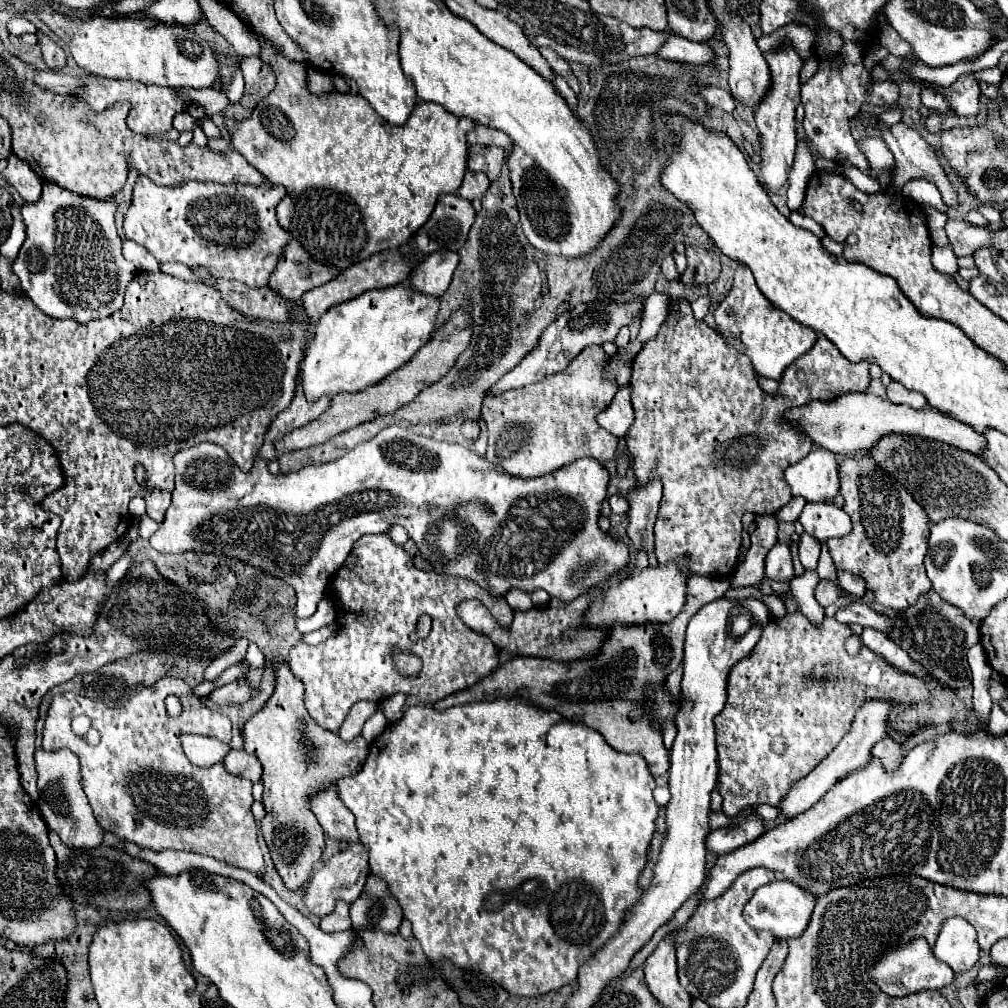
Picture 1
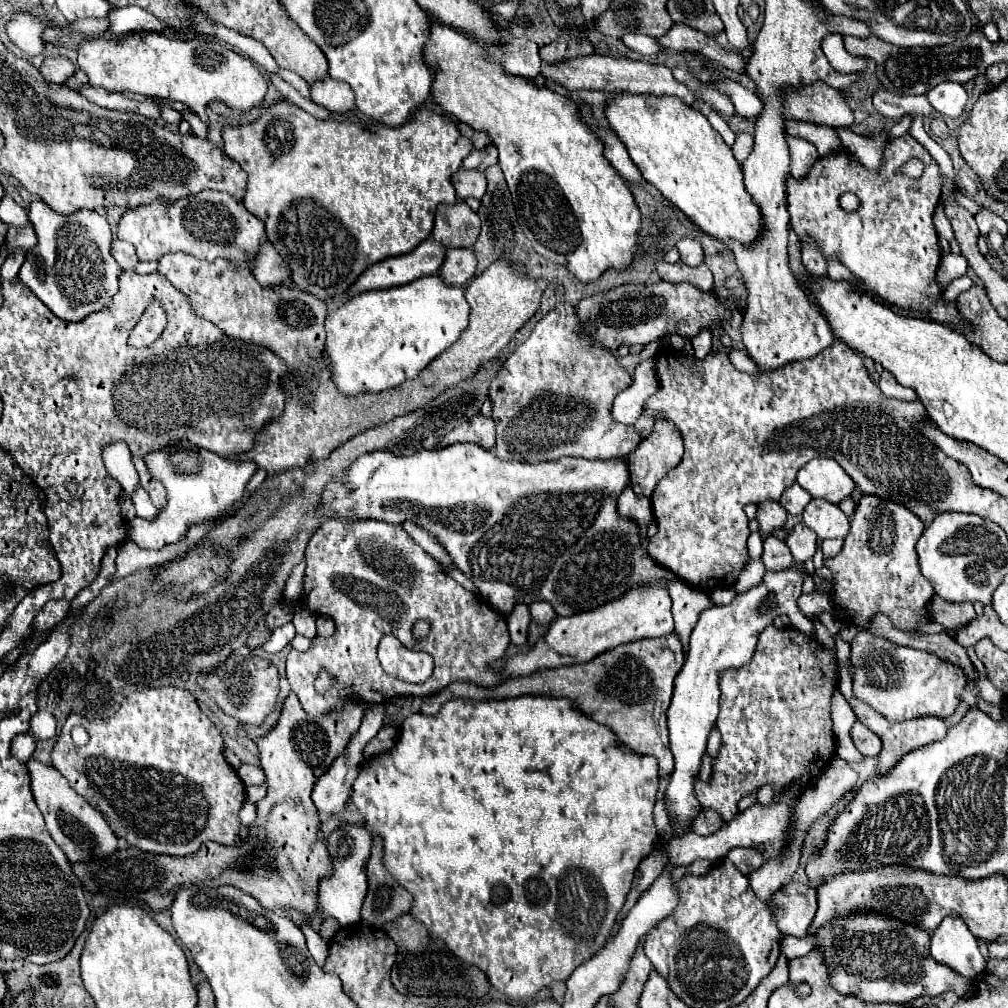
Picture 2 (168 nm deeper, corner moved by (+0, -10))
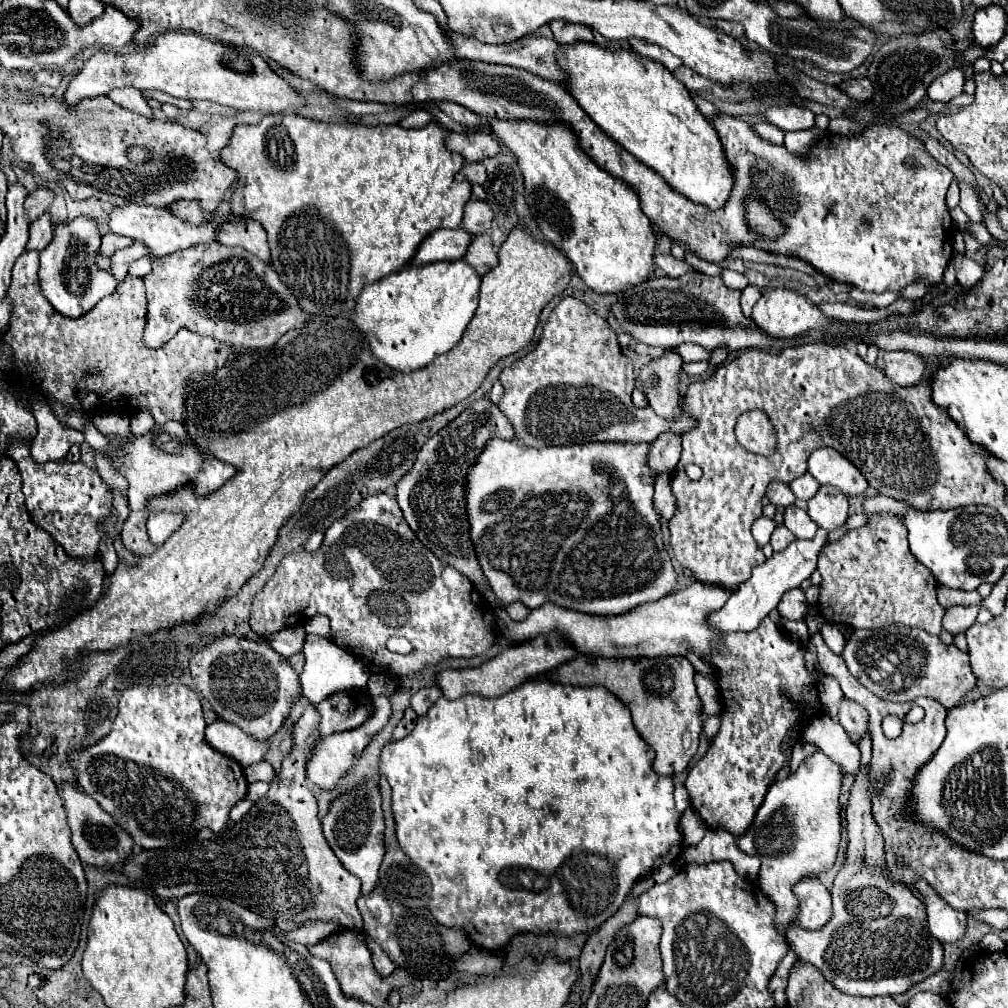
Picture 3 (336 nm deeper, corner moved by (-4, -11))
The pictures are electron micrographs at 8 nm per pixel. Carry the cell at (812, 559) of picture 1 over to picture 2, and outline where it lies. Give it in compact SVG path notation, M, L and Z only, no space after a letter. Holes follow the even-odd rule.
M798 522L786 536L786 544L794 556L796 562L806 562L816 552L816 532L810 530L804 522Z

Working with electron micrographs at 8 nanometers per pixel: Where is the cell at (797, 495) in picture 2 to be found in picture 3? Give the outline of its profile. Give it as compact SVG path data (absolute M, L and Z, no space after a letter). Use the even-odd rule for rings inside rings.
M802 475L802 477L798 477L798 479L794 479L792 483L790 483L790 489L792 489L792 493L796 495L796 499L800 499L800 501L810 501L812 499L812 495L818 491L818 483L814 481L814 477L812 475Z

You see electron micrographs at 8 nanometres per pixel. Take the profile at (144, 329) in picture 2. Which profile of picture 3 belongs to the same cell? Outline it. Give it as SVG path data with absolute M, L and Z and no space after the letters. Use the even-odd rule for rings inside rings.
M204 243L184 251L174 251L168 257L152 261L152 273L144 277L144 285L148 295L148 315L146 315L146 329L142 335L142 343L146 343L146 347L150 349L162 347L182 327L204 337L220 339L224 343L230 343L232 347L242 347L242 349L274 347L274 343L278 343L278 339L286 331L294 327L304 327L304 323L312 319L310 313L302 311L298 297L294 297L292 291L286 289L286 285L280 281L272 265L256 259L242 247Z

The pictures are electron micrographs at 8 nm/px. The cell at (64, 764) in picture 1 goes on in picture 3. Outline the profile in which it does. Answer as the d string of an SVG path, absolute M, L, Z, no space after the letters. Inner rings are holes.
M62 783L60 785L60 797L64 801L72 845L74 845L74 849L76 849L82 863L92 865L92 867L112 867L112 865L122 863L130 855L132 845L134 845L130 835L126 835L114 823L114 819L90 795L80 791L72 783Z

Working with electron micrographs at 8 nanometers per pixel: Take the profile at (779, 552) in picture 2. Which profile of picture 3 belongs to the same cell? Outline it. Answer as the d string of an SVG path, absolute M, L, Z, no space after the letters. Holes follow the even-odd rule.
M782 525L782 527L778 527L774 533L772 533L772 539L770 539L770 545L772 545L772 549L778 553L778 551L782 551L782 549L786 549L790 543L794 541L794 535L790 535L790 531Z

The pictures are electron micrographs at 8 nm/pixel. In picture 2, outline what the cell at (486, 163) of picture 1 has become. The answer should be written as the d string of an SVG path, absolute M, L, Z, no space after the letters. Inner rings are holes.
M490 144L486 146L484 150L472 150L466 158L464 158L464 168L468 170L486 170L488 166L496 164L498 162L498 152L496 152L496 146Z

